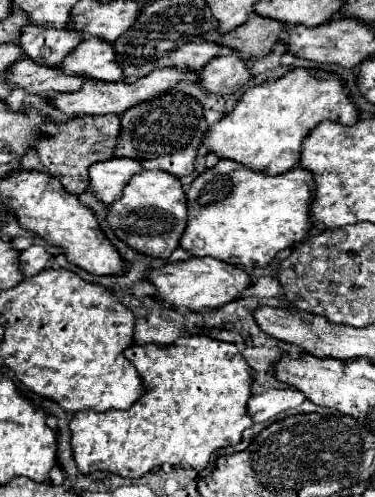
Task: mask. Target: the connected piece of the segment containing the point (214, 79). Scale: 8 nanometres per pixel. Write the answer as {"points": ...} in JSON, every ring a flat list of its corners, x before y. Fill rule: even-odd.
{"points":[[229,53,225,57,215,57,209,61,199,73,197,85,211,95,223,97,237,93,249,79,251,73,245,61,237,53]]}

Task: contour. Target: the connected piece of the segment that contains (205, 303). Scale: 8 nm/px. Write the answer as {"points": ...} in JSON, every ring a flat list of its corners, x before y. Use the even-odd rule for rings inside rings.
{"points":[[191,257,187,261,177,261,177,263,165,263,161,267,149,269,147,281,157,289,155,293,157,301,167,303,171,307,187,307,191,311,217,309,237,299,251,285,249,275,243,269,217,259,197,259,197,257]]}

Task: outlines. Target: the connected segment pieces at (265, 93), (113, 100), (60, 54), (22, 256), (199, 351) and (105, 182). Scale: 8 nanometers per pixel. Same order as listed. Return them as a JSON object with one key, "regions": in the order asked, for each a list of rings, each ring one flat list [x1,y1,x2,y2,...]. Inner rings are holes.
{"regions":[[[293,69,277,81,249,87,241,95,241,101,237,101,235,109,209,127,203,145,221,159,237,161,259,173,279,175,297,167,303,139,325,119,339,121,341,125,353,125,359,121,359,111,343,93,341,79,327,71]],[[157,69,145,77,141,77,139,81,127,85,123,81,117,83,105,83,105,81,97,81,97,79,85,79,81,89,75,93,57,93,53,97,49,97,49,103,55,105,61,113,71,115,71,117,81,117,81,115,107,115,107,113,115,113,115,115,123,115,129,107,139,105,143,101,149,101,161,93,165,93,169,87,173,87,175,83,179,83,181,79,191,81,191,73,193,71,179,71,179,69]],[[31,23,21,29,19,37,23,55,45,67,57,67,81,41,83,37,69,29,49,29]],[[31,245,29,249,19,253,19,269,23,277,33,277,49,265,51,265,51,257,41,245]],[[193,335,181,337,181,341,165,347,131,345,125,349,125,357,137,369,145,393,127,411,77,411,69,421,73,459,83,475,93,471,109,471,121,477,139,479,153,467,161,465,187,465,203,471,215,449,237,445,243,431,253,425,251,417,247,415,247,399,251,397,251,369,233,343]],[[109,159,89,167,89,189,97,201,109,205,117,201,123,187,135,173,141,173,141,165,133,159]]]}

